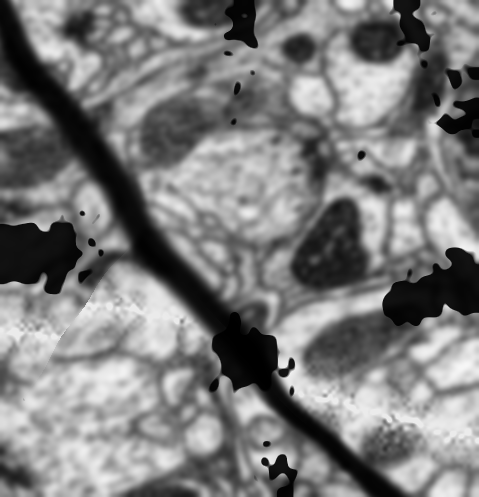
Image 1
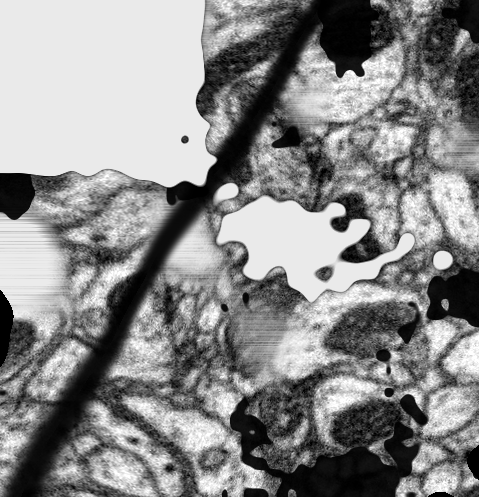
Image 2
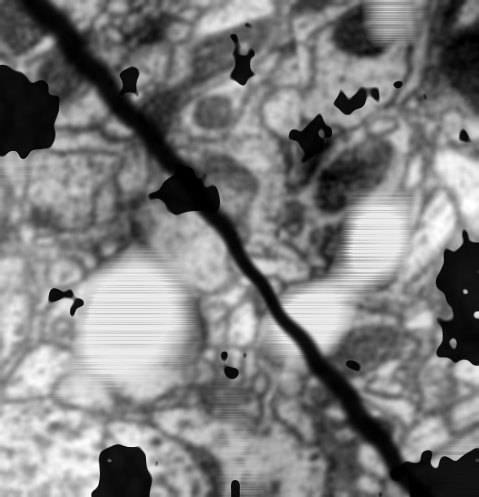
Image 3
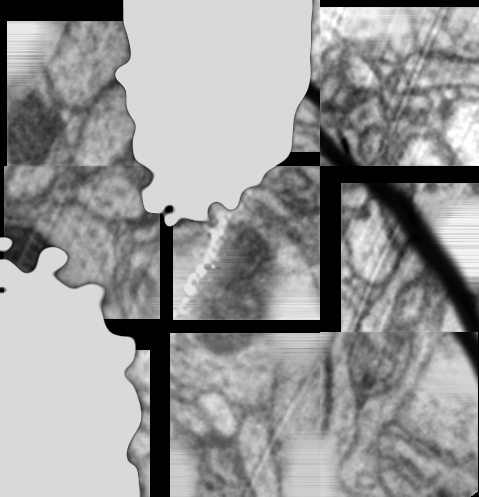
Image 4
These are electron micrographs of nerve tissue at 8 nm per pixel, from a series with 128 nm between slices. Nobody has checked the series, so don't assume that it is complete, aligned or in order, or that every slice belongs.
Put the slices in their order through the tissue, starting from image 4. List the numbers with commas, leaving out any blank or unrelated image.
4, 3, 2, 1

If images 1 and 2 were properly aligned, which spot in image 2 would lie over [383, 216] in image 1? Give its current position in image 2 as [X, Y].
[394, 205]

